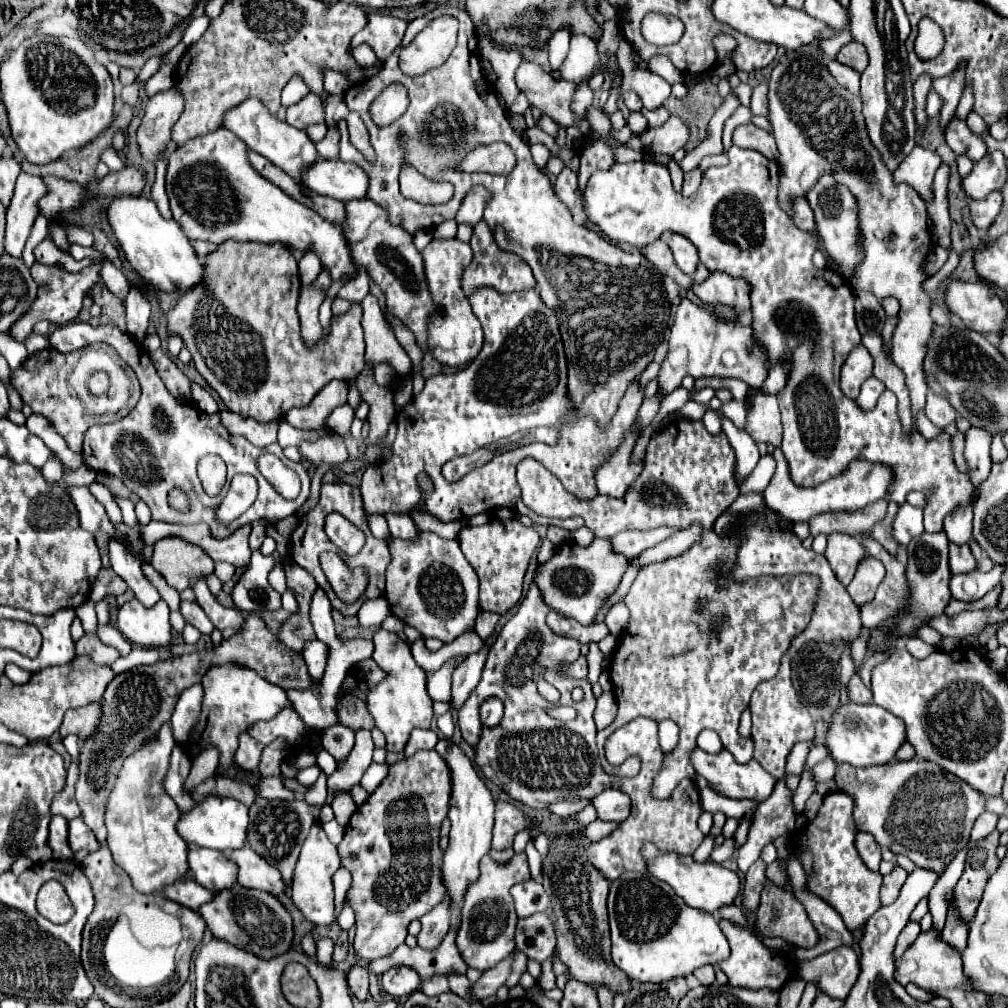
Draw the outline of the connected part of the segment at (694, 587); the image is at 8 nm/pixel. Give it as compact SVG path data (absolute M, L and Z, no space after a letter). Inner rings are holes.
M705 533L703 541L687 553L641 567L625 595L631 621L609 669L619 711L615 721L597 733L597 747L607 773L634 777L640 770L637 756L617 767L605 759L603 745L609 735L635 717L651 717L657 723L673 719L681 729L681 739L675 751L664 754L663 771L651 789L654 797L669 797L681 779L695 775L691 749L697 747L697 735L703 729L717 731L723 747L739 763L747 763L753 757L753 741L741 739L737 733L739 717L747 709L753 689L761 681L775 677L789 641L811 619L819 583L813 575L757 577L743 585L717 579L719 563L724 564L723 571L731 571L739 545L738 537L727 541L717 533ZM713 627L719 631L711 631Z

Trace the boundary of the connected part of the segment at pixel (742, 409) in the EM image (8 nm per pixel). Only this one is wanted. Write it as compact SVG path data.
M733 399L731 403L721 405L721 411L723 411L723 415L725 415L727 419L731 419L731 421L735 423L737 429L745 431L745 425L747 425L747 401L745 401L745 399L743 399L743 401Z

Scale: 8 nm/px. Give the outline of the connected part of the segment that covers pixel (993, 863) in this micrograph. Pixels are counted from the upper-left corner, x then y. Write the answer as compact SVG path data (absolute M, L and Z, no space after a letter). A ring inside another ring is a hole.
M993 831L989 837L975 843L967 853L965 871L959 879L959 883L955 887L955 895L953 895L953 907L957 907L959 919L965 925L973 919L977 901L983 895L989 875L995 873L995 869L999 867L999 859L995 853L997 847L999 847L999 831Z

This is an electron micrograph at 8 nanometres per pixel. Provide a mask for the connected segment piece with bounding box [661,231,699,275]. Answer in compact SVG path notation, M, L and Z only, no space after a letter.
M669 231L663 233L661 239L671 247L673 257L677 261L677 267L683 273L693 275L695 269L697 269L697 265L699 265L699 251L695 249L695 245L687 237L683 237L679 233L669 233Z

